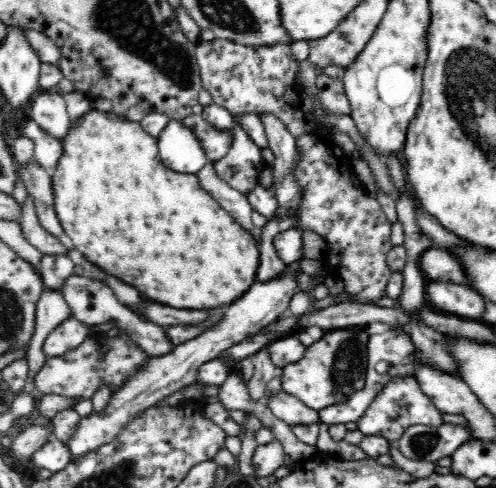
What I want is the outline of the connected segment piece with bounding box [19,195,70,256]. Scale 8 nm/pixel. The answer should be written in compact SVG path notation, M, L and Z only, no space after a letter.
M28 195L23 204L22 218L19 223L28 243L40 250L43 255L68 256L70 252L68 248L40 225L32 195Z

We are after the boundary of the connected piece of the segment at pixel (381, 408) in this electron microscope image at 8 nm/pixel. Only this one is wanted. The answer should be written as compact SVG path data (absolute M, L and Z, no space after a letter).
M394 377L386 383L379 395L376 395L364 414L357 420L357 428L365 436L382 436L387 441L400 440L404 430L412 424L440 426L442 413L432 399L424 394L414 377Z

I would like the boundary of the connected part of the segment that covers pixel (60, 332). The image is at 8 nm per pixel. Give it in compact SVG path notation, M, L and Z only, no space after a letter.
M75 317L64 320L54 328L42 346L47 357L62 356L65 352L80 346L89 336L90 326Z

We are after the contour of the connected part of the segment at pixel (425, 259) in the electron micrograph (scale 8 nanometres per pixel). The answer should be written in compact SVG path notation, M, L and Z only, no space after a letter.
M429 249L420 258L420 271L429 282L454 283L470 287L462 263L444 249Z

